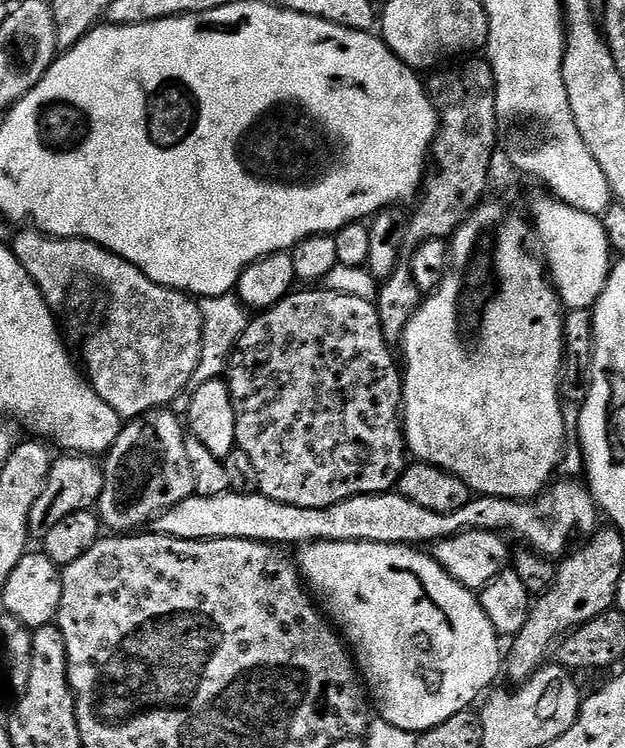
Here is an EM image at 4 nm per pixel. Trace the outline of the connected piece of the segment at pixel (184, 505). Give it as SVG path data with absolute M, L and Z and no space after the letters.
M564 478L561 481L561 484L553 483L535 502L477 495L468 500L462 510L454 510L450 514L426 510L426 506L418 506L418 502L410 502L410 498L392 492L381 492L378 496L355 496L325 508L299 508L268 496L238 494L231 490L221 496L193 494L157 516L154 528L161 536L183 540L263 540L265 544L273 546L303 546L314 540L361 540L375 544L431 546L437 540L477 528L501 534L513 532L528 543L525 545L529 549L539 552L541 556L560 558L569 551L568 539L572 535L587 538L598 528L596 499L587 483L576 478Z

